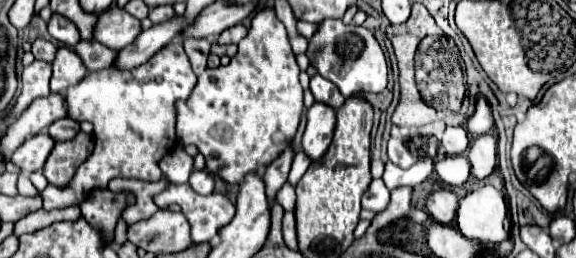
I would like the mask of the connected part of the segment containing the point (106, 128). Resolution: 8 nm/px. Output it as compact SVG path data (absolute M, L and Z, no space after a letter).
M179 41L159 49L145 65L131 71L101 69L89 73L79 85L67 89L65 107L67 117L73 121L91 121L95 149L87 163L83 163L73 183L67 189L57 189L47 185L41 191L43 209L63 209L69 205L79 205L89 191L105 189L113 177L137 177L145 181L159 181L161 169L159 161L175 147L175 105L177 101L187 101L189 93L197 85L197 75L191 69L189 57Z

